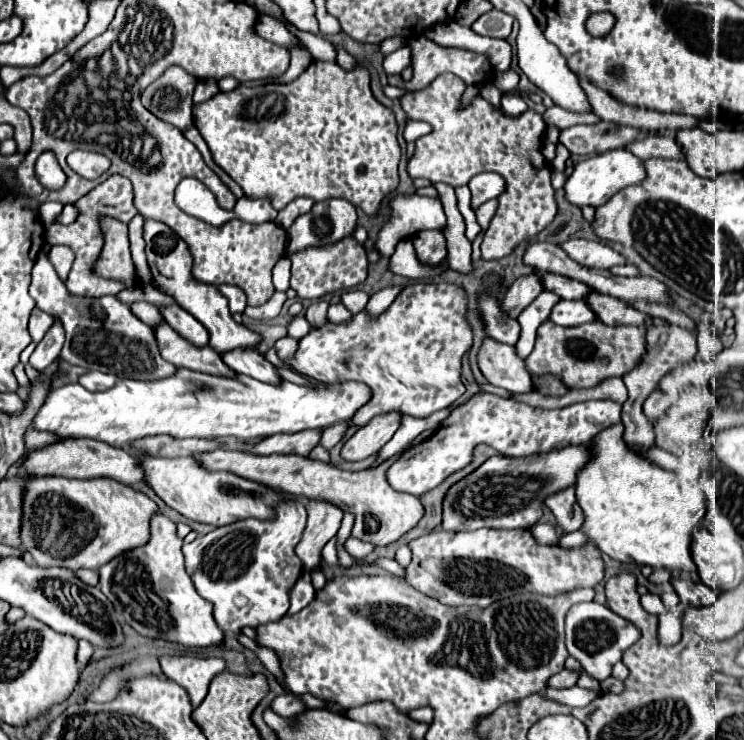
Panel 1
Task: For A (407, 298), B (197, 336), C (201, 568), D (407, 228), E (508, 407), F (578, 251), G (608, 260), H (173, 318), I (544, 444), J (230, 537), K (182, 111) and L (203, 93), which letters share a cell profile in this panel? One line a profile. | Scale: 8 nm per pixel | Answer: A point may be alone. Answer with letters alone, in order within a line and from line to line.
A
B H
C J
D
E I
F G
K
L

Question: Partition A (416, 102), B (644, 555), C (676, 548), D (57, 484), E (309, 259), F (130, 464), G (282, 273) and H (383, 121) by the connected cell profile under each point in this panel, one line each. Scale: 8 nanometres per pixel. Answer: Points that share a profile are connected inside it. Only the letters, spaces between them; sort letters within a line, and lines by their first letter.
A
B C
D
E
F
G
H

